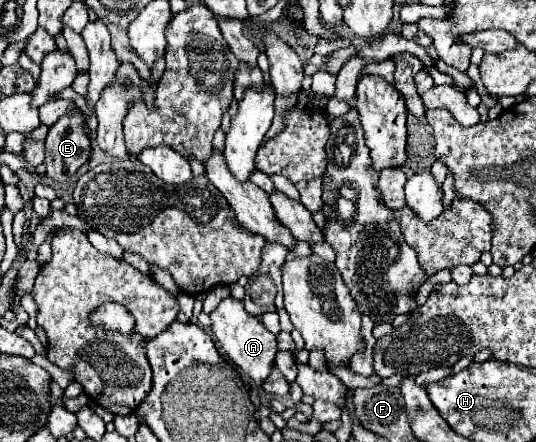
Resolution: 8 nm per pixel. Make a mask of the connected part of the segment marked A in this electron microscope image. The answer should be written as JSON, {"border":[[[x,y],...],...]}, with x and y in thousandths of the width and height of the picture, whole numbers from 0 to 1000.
{"border":[[[435,670],[420,674],[394,706],[394,747],[397,747],[397,760],[409,769],[412,787],[420,792],[424,810],[431,810],[450,837],[457,837],[479,869],[487,869],[502,851],[506,828],[509,828],[509,810],[517,801],[513,756],[506,756],[483,719],[461,710],[450,679],[438,679]]]}

